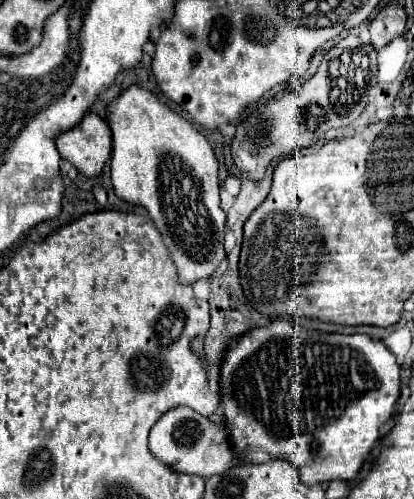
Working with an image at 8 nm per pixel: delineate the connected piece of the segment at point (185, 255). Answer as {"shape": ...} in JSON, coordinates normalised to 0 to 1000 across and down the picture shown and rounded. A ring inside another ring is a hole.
{"shape":[[[316,172],[278,196],[258,216],[258,244],[273,265],[273,317],[268,317],[268,365],[283,397],[326,405],[355,417],[370,449],[394,473],[394,485],[428,533],[432,565],[471,569],[476,561],[510,557],[529,529],[548,517],[539,501],[543,473],[543,425],[529,413],[529,361],[524,361],[524,317],[500,277],[471,261],[447,236],[389,208],[360,180]]]}

